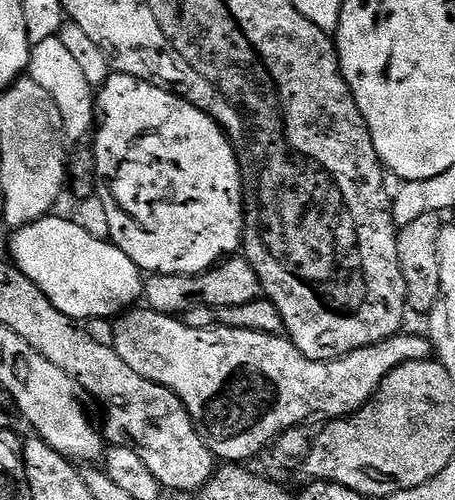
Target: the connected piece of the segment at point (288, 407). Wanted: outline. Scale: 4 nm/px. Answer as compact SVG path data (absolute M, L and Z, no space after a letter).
M149 307L131 308L129 311L123 312L121 316L113 322L115 331L115 343L113 349L120 355L120 359L124 359L124 363L128 363L128 367L132 367L132 371L136 371L136 375L140 375L144 379L154 381L158 385L163 385L166 389L175 390L182 399L182 405L190 412L190 417L195 425L203 434L208 435L208 444L211 453L215 458L221 459L226 463L246 463L249 457L257 458L262 450L278 436L284 429L292 429L301 426L302 421L309 419L313 413L323 413L326 419L337 419L340 417L348 417L351 413L356 412L360 406L365 405L367 401L373 397L374 393L380 387L380 383L389 375L396 367L400 367L409 361L428 361L432 357L432 346L429 336L418 333L409 333L403 331L397 333L394 337L384 339L378 345L369 345L363 349L352 351L347 357L337 357L335 361L313 361L304 356L295 345L285 336L275 335L273 333L257 333L256 331L244 331L243 329L226 329L219 327L217 329L197 329L196 327L188 327L185 320L179 319L177 316L168 313L158 313L155 309Z

